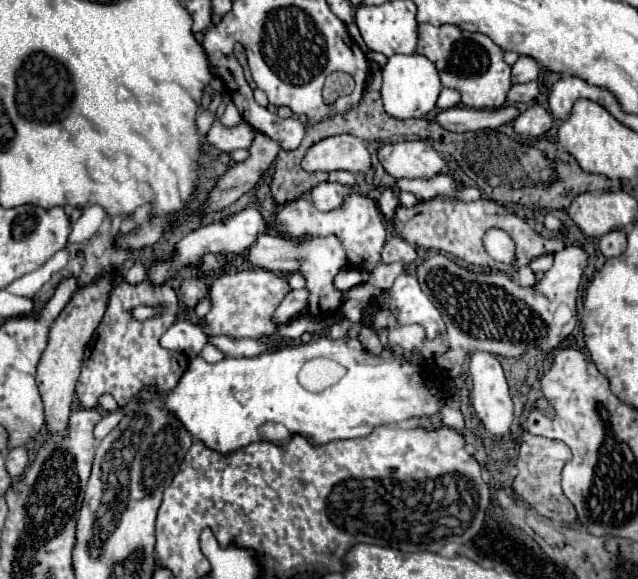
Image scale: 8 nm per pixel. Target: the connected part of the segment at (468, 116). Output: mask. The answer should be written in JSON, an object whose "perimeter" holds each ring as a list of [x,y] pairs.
{"perimeter":[[[505,106],[501,110],[473,110],[473,108],[451,108],[441,110],[435,120],[451,130],[451,132],[467,132],[467,130],[481,130],[481,128],[497,128],[499,124],[507,124],[513,120],[513,116],[519,116],[517,108]]]}

